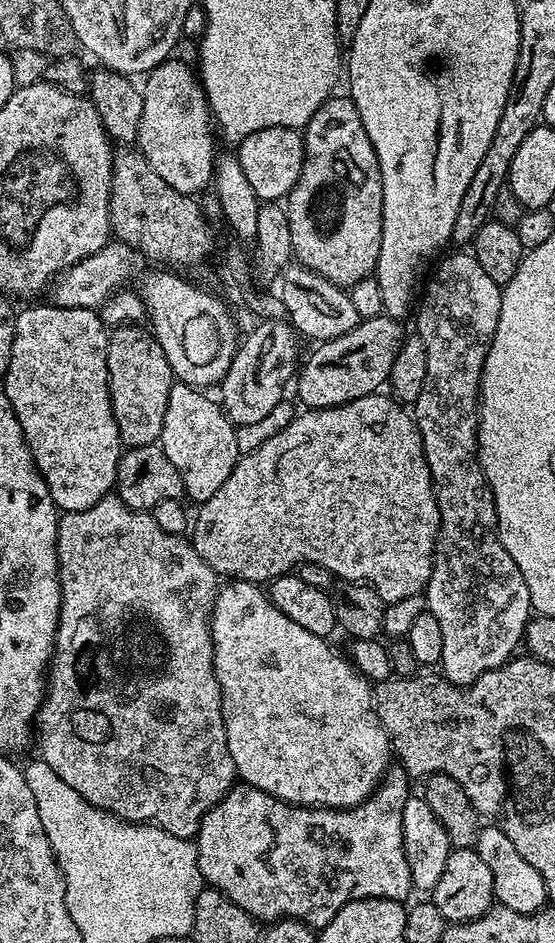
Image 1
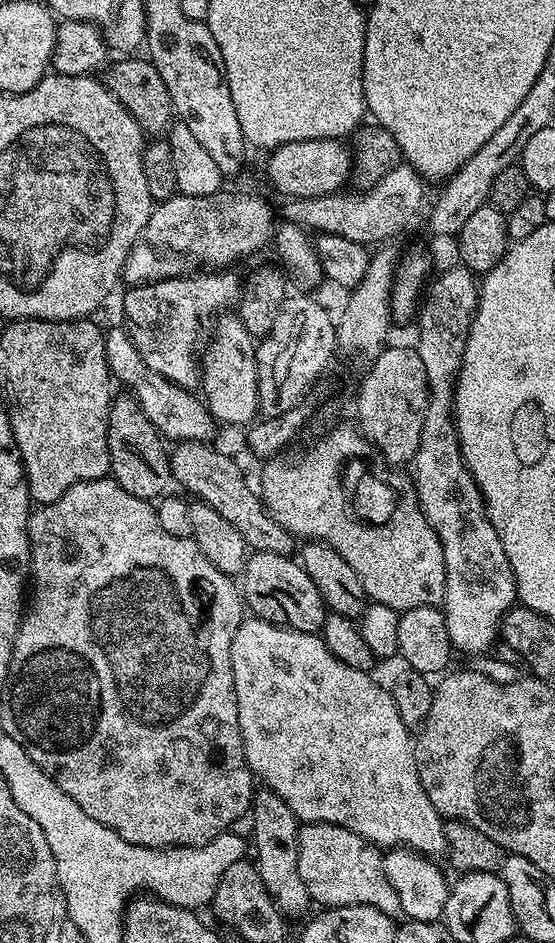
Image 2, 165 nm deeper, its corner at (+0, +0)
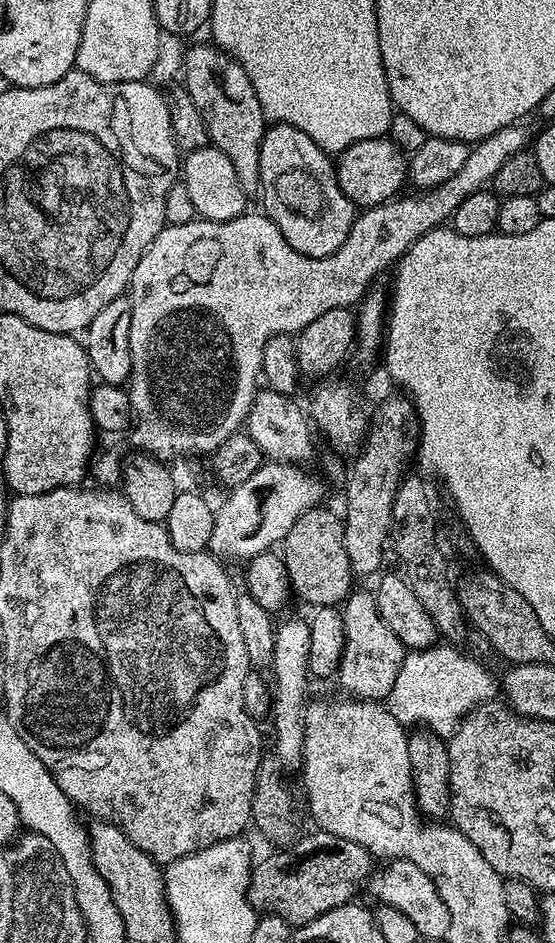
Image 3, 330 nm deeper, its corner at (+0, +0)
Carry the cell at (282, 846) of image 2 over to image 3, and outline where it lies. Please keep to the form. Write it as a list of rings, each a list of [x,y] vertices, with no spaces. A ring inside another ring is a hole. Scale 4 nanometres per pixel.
[[[284,620],[275,625],[274,654],[270,675],[276,682],[276,694],[270,698],[272,724],[276,727],[274,755],[281,769],[289,773],[301,771],[304,762],[304,710],[308,696],[308,659],[310,658],[310,630],[308,620]],[[308,696],[308,697],[307,697]],[[305,699],[305,700],[304,700]],[[272,700],[272,704],[271,704]],[[289,768],[289,769],[288,769]]]

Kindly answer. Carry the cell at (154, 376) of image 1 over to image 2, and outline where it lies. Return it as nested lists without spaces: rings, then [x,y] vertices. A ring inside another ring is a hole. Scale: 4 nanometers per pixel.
[[[117,395],[110,406],[108,415],[108,449],[110,450],[111,479],[120,483],[122,490],[134,494],[134,498],[142,498],[155,502],[173,487],[172,462],[169,449],[160,435],[160,431],[142,414],[142,406],[135,396]]]

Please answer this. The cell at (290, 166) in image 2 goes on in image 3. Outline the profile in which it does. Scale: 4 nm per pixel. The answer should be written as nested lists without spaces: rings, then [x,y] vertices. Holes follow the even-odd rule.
[[[366,138],[339,153],[335,161],[336,177],[346,198],[350,198],[357,209],[373,208],[401,195],[400,187],[409,183],[408,162],[409,157],[390,138]]]

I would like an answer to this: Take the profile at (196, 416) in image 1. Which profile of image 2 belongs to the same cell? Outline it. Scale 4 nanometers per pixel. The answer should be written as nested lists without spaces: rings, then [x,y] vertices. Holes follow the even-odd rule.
[[[111,328],[105,333],[104,345],[106,346],[106,360],[109,373],[120,385],[129,384],[131,395],[142,406],[142,414],[154,422],[154,426],[160,431],[161,437],[168,442],[181,440],[211,441],[212,435],[218,429],[217,421],[212,419],[212,413],[203,399],[197,396],[195,391],[187,388],[179,388],[174,382],[170,382],[156,371],[150,370],[138,354],[133,340],[123,328]]]

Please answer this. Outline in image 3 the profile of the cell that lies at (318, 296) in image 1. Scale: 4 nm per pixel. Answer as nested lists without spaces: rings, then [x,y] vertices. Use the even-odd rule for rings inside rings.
[[[207,43],[196,44],[185,54],[182,87],[194,98],[194,106],[198,106],[202,122],[206,122],[211,147],[222,150],[222,154],[234,162],[234,174],[238,174],[244,193],[259,193],[260,147],[266,131],[264,111],[244,67],[215,43]]]

